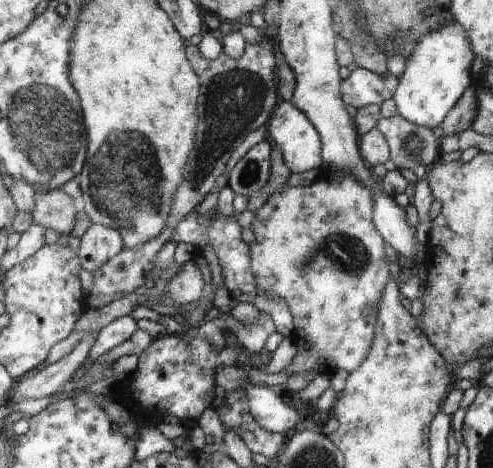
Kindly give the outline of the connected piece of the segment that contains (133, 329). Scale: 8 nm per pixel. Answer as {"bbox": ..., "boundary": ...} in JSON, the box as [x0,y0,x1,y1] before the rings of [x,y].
{"bbox":[91,316,139,360],"boundary":[[[121,316],[119,320],[107,324],[105,328],[101,329],[101,332],[97,336],[97,344],[91,352],[91,360],[99,360],[102,356],[105,356],[107,352],[114,349],[117,345],[131,340],[134,334],[137,334],[139,326],[137,321],[132,316]]]}

